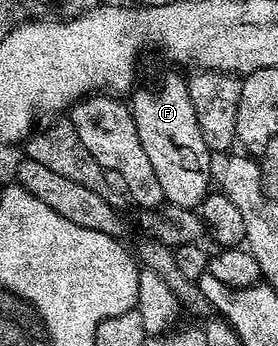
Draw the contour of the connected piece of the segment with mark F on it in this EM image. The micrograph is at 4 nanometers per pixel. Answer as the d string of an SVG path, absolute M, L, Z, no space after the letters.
M172 70L150 79L145 86L137 85L130 94L130 109L138 128L138 140L142 140L142 149L154 168L154 176L158 176L165 203L191 210L199 207L200 201L210 193L208 185L214 182L214 154L206 140L202 140L185 75Z

